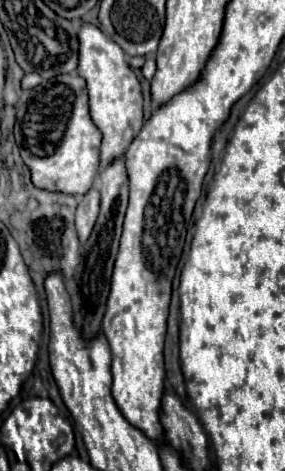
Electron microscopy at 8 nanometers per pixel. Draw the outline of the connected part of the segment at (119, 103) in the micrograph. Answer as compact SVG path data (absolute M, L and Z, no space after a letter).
M82 24L78 30L80 54L78 54L78 74L86 80L88 96L90 96L90 116L92 122L102 132L102 148L100 148L100 168L112 160L112 156L120 156L128 148L128 144L140 132L142 118L142 88L138 76L126 62L124 50L110 40L98 26Z

